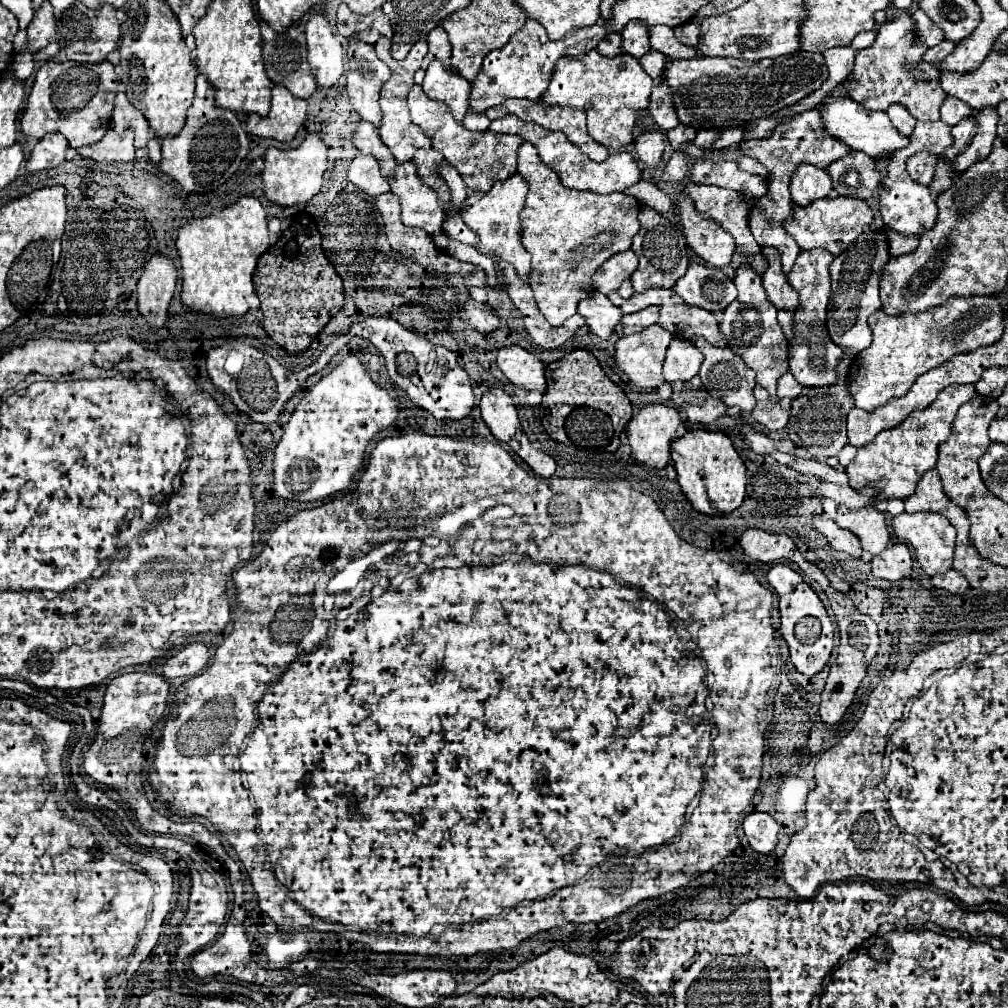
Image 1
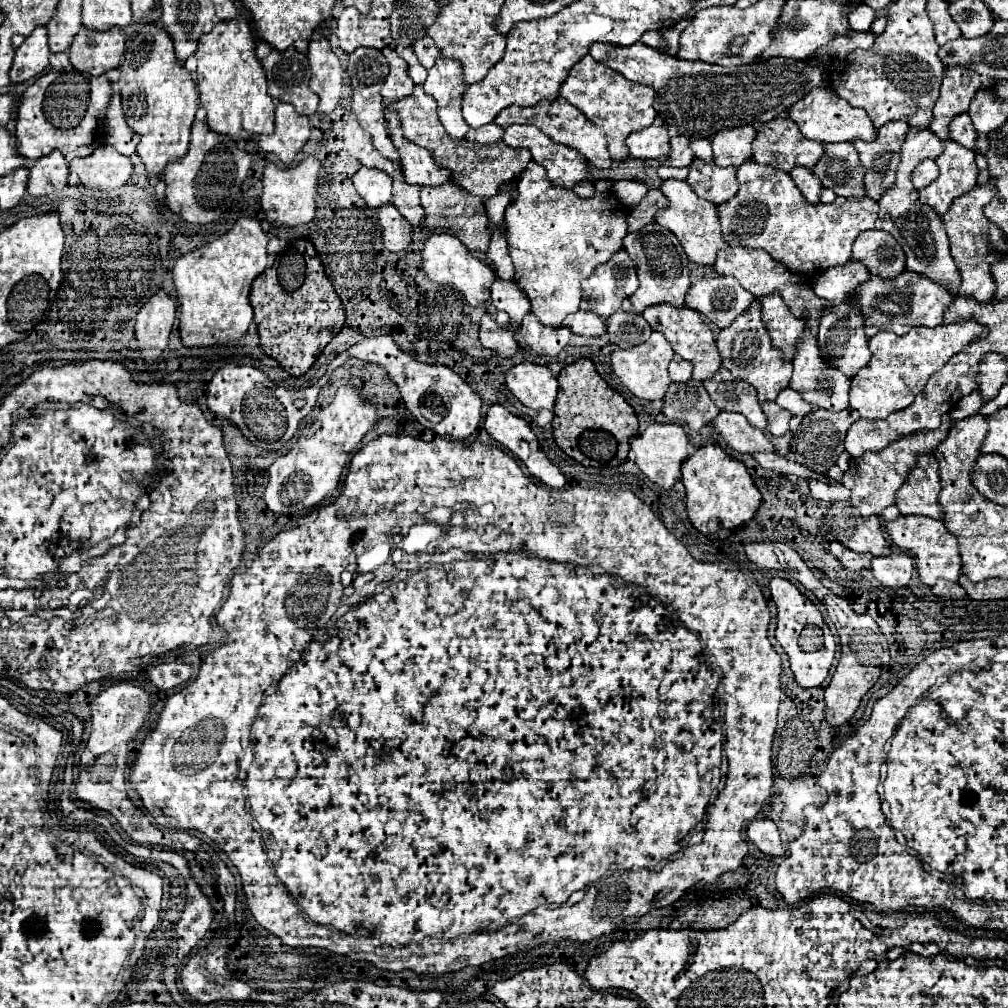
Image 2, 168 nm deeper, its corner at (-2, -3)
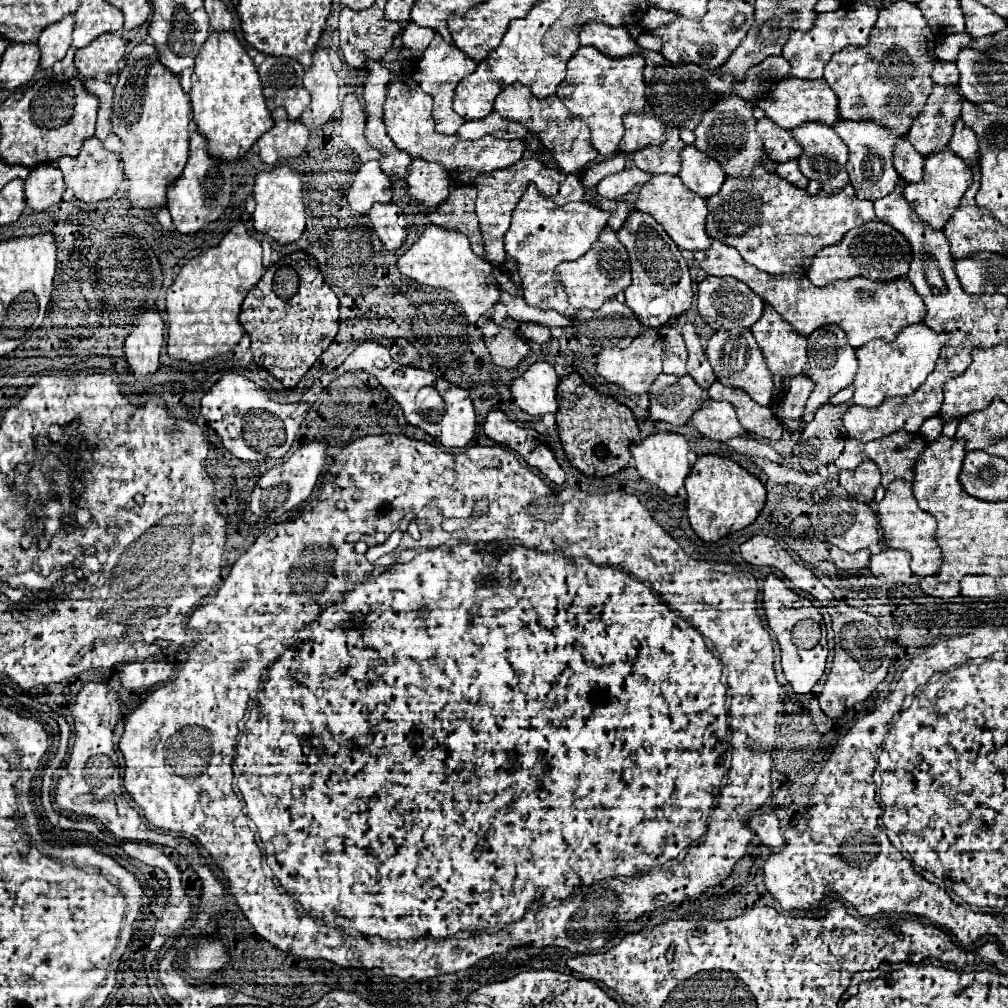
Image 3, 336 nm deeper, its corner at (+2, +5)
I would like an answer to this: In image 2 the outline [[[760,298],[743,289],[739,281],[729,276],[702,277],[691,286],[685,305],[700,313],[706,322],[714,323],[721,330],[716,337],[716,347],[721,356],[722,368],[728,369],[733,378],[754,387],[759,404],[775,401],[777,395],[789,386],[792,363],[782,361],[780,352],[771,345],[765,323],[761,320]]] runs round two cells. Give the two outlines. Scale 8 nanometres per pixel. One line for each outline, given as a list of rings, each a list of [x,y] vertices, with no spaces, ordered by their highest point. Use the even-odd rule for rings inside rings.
[[[704,276],[689,286],[685,305],[720,330],[731,326],[739,316],[748,312],[755,298],[732,277]]]
[[[755,298],[748,312],[739,316],[731,326],[720,329],[716,337],[716,347],[721,356],[722,368],[728,369],[733,378],[745,381],[754,387],[759,404],[775,401],[777,395],[789,386],[792,377],[792,363],[782,361],[780,352],[771,345],[765,323],[761,320],[760,298]]]

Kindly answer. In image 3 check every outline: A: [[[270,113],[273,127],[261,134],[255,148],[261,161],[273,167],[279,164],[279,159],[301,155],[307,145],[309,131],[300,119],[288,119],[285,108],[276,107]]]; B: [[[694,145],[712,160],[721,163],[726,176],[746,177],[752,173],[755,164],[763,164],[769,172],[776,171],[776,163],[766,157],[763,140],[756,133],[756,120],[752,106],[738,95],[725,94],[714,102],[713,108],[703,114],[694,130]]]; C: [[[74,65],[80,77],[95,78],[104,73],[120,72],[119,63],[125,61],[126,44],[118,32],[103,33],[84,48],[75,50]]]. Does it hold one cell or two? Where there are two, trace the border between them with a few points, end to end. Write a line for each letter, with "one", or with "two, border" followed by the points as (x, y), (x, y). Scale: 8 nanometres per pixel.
A: one
B: one
C: one

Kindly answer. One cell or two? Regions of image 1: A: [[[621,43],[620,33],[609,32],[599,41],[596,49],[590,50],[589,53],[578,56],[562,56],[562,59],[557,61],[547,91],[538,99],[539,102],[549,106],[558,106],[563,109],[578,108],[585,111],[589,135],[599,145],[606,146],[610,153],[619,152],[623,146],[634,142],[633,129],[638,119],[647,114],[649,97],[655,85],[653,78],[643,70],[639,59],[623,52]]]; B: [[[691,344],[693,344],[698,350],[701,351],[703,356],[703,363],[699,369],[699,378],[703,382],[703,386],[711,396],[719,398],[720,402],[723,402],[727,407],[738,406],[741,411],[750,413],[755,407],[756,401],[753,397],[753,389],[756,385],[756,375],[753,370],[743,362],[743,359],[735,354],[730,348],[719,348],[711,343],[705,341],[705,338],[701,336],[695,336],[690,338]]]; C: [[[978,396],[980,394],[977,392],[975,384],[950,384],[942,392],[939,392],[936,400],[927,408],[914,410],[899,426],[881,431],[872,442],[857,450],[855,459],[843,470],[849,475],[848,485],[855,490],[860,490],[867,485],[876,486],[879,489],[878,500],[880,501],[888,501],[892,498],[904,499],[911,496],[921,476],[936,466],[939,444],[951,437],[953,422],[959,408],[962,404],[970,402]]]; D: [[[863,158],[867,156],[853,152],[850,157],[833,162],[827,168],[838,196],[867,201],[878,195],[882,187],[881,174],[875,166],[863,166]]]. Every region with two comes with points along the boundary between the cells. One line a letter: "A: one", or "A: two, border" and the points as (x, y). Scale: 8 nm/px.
A: two, border (596, 50), (608, 56), (623, 53)
B: one
C: one
D: one

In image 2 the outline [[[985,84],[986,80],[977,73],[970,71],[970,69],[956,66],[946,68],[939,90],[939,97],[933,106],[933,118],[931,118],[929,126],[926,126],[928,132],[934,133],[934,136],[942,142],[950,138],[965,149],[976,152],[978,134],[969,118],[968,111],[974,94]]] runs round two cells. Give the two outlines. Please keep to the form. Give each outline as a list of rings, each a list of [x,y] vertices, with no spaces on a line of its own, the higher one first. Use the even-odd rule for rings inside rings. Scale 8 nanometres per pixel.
[[[946,68],[939,97],[933,106],[933,118],[926,126],[928,132],[942,142],[949,140],[949,124],[953,118],[968,113],[974,94],[985,84],[986,80],[970,69]]]
[[[968,113],[953,118],[952,124],[949,124],[950,139],[958,145],[976,152],[977,149],[977,130],[973,125]]]

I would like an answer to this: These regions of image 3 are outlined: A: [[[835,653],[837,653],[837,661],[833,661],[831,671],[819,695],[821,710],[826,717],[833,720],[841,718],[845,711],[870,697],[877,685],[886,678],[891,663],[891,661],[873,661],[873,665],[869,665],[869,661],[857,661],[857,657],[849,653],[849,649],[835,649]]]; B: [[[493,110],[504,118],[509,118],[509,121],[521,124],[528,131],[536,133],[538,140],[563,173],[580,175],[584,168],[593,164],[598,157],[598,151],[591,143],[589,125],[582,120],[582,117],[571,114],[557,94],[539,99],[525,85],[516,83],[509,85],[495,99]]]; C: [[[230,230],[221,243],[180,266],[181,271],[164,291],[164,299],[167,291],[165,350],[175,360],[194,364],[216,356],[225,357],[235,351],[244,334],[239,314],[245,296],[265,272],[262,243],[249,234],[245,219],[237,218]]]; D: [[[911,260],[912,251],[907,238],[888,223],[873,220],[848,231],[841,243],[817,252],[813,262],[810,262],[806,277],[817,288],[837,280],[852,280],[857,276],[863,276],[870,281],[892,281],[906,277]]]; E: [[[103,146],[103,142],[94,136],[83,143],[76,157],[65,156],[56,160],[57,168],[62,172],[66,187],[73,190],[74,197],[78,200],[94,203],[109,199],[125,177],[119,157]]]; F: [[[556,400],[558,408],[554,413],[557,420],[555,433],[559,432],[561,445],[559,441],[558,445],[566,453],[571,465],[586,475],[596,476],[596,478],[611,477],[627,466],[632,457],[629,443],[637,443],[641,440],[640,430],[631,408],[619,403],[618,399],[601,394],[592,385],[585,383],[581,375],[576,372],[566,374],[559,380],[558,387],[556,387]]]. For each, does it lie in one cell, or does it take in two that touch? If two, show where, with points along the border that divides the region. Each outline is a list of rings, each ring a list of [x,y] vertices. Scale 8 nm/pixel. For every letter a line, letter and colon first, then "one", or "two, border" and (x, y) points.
A: one
B: one
C: one
D: one
E: one
F: one

